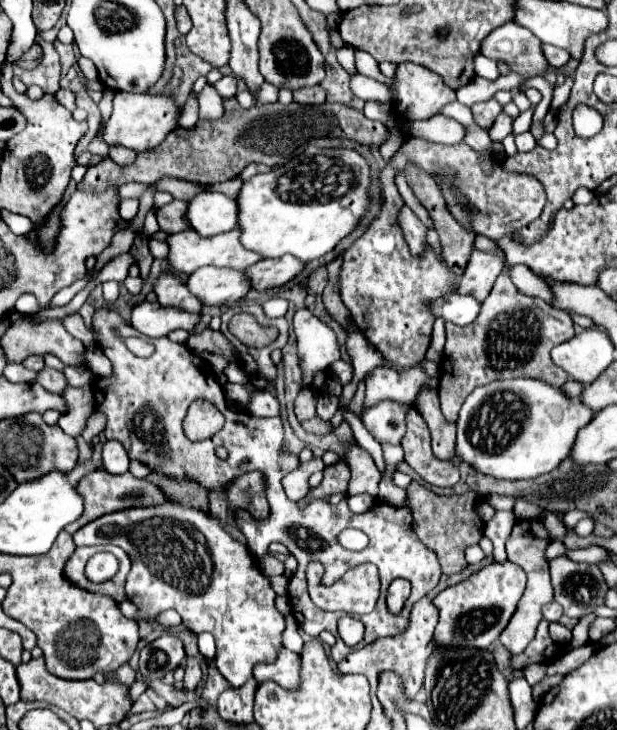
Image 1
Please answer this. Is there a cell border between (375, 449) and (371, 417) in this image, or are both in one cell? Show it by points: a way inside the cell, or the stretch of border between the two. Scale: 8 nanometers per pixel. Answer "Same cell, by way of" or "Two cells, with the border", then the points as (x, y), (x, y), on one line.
Two cells, with the border (359, 417), (359, 420), (363, 422), (363, 426), (367, 428), (367, 432), (372, 434), (379, 444), (383, 445)

